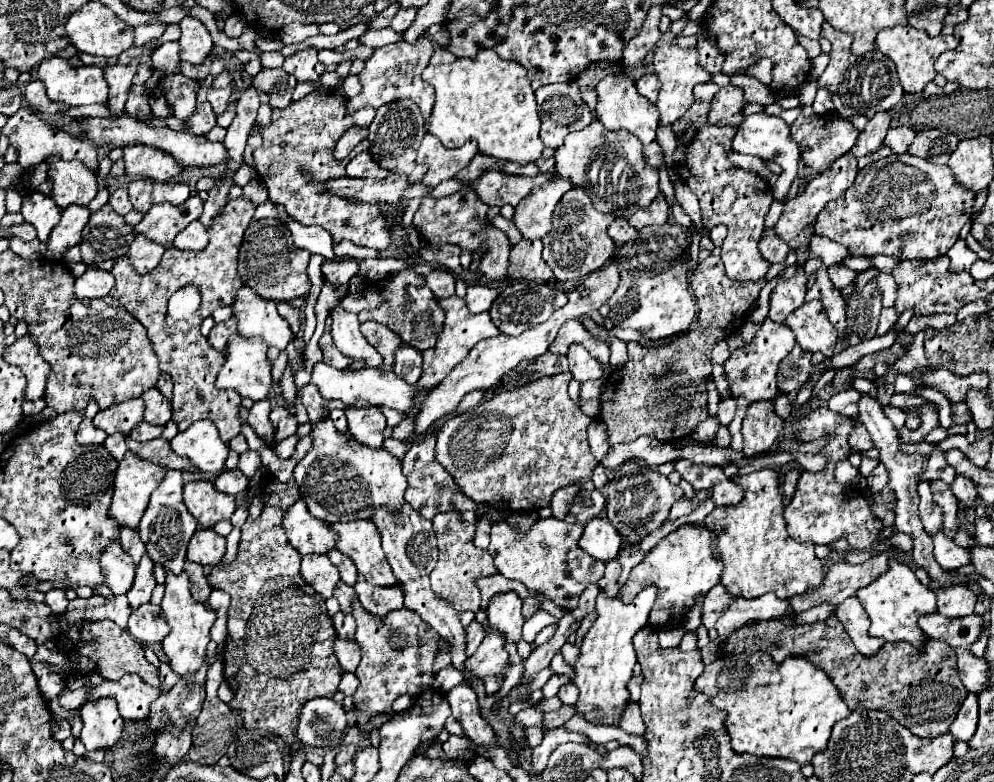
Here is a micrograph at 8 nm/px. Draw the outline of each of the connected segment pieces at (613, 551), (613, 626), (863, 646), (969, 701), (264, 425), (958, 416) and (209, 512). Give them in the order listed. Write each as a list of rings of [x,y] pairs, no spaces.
[[[592,519],[586,523],[578,545],[596,559],[612,561],[622,549],[622,537],[608,519]]]
[[[644,589],[628,605],[618,601],[618,597],[606,597],[604,593],[598,595],[596,599],[598,619],[594,621],[588,635],[584,637],[580,647],[580,657],[572,665],[574,667],[572,683],[580,691],[580,697],[576,701],[576,713],[580,713],[588,723],[612,725],[612,727],[620,723],[622,713],[630,701],[626,683],[630,681],[632,667],[636,665],[632,637],[646,625],[656,593],[658,593],[656,589]]]
[[[848,597],[846,601],[842,601],[836,609],[836,617],[844,623],[844,629],[850,633],[856,649],[862,651],[864,655],[878,653],[878,649],[886,643],[868,635],[870,617],[856,597]]]
[[[968,693],[958,717],[954,719],[954,723],[950,727],[950,733],[956,739],[968,741],[976,731],[976,721],[978,721],[978,697],[974,693]]]
[[[258,401],[254,403],[254,407],[248,411],[248,423],[250,427],[256,431],[256,435],[260,435],[260,439],[264,439],[270,447],[276,445],[276,439],[274,439],[274,427],[268,419],[270,415],[270,403],[268,401]]]
[[[960,401],[960,403],[950,403],[950,405],[952,405],[952,421],[954,421],[956,425],[968,425],[968,423],[972,421],[970,411],[968,411],[968,407],[966,407],[964,401]]]
[[[194,481],[184,487],[184,505],[196,517],[200,527],[210,529],[236,511],[236,499],[214,489],[210,481]]]

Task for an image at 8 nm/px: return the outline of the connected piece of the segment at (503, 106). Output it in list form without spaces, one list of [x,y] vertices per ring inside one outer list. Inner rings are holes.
[[[484,49],[478,53],[476,59],[456,59],[448,65],[436,67],[428,65],[422,73],[422,79],[436,89],[436,103],[428,119],[428,131],[436,135],[448,149],[462,147],[468,139],[476,139],[482,153],[506,161],[516,161],[520,165],[536,161],[542,155],[544,145],[540,139],[540,117],[534,91],[522,65],[500,59],[494,49]]]

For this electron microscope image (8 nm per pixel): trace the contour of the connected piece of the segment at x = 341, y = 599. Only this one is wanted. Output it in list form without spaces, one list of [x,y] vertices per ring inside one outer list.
[[[340,581],[340,583],[336,585],[336,589],[334,589],[334,597],[336,597],[338,603],[340,603],[340,611],[342,611],[344,615],[348,615],[348,613],[352,611],[350,605],[352,605],[352,599],[354,599],[354,589]]]

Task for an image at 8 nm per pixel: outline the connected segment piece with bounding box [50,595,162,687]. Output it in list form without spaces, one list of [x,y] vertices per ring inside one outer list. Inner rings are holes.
[[[92,595],[90,599],[74,599],[68,605],[68,611],[64,615],[56,615],[58,617],[58,637],[56,643],[60,647],[60,651],[68,657],[68,665],[64,669],[50,665],[50,669],[62,677],[66,675],[90,675],[90,673],[100,673],[104,679],[118,679],[124,673],[138,673],[148,685],[152,687],[160,687],[160,677],[158,677],[158,669],[154,665],[150,665],[144,659],[144,647],[130,637],[128,631],[120,629],[116,623],[112,621],[90,621],[84,617],[84,611],[88,607],[96,607],[96,605],[104,605],[106,599],[102,595]]]

